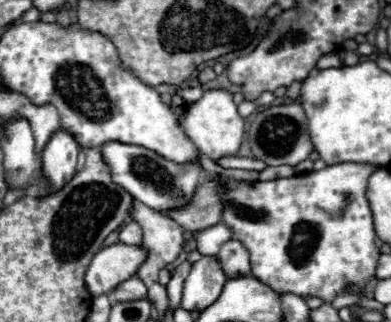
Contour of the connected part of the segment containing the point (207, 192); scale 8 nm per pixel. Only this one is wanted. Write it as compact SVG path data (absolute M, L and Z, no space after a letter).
M215 175L199 183L193 199L185 207L177 207L177 211L163 211L163 215L175 219L177 225L193 233L217 225L221 221L221 201L217 189L219 179L221 175Z

